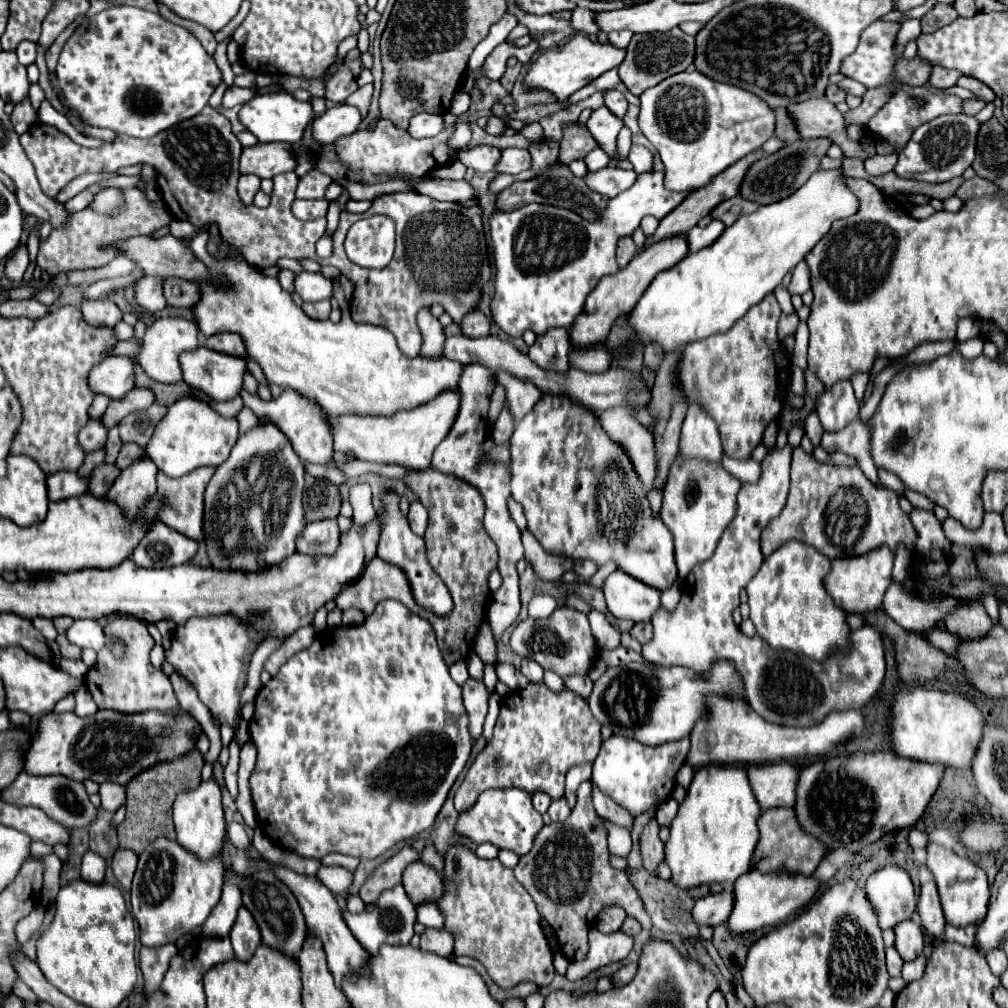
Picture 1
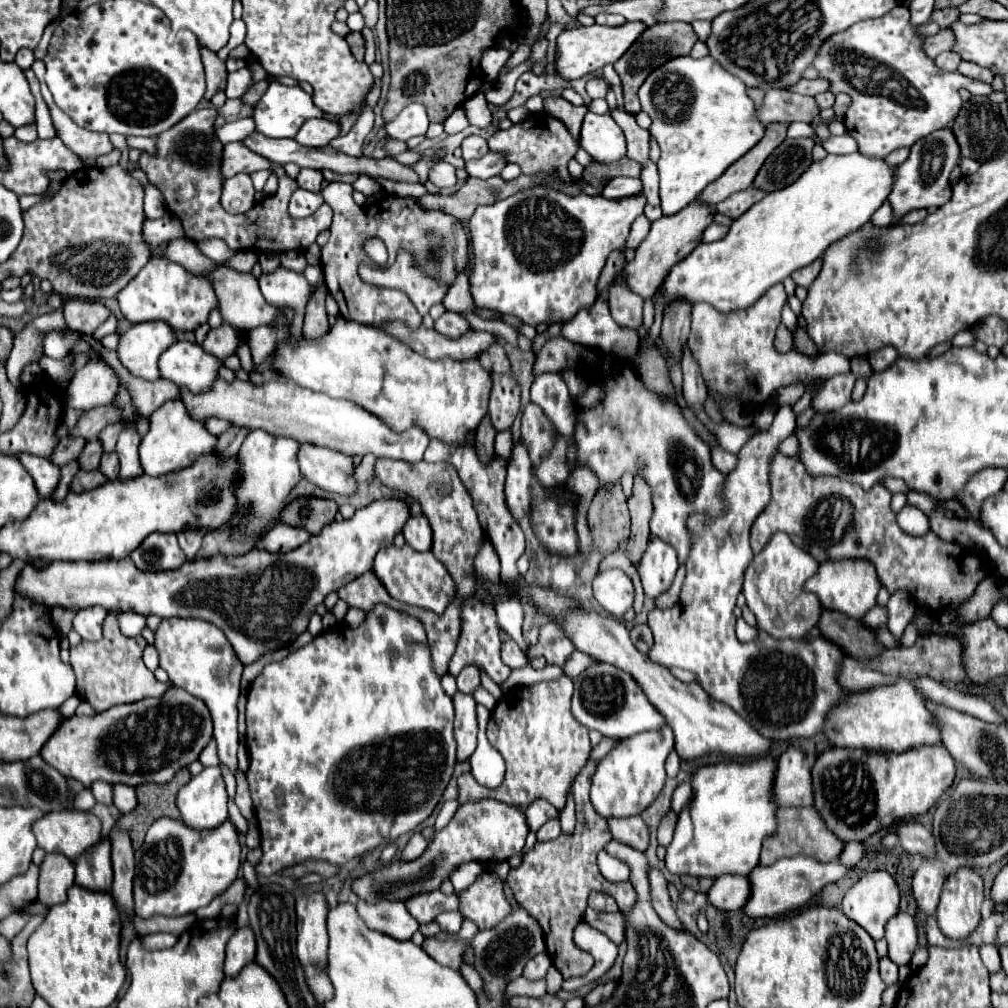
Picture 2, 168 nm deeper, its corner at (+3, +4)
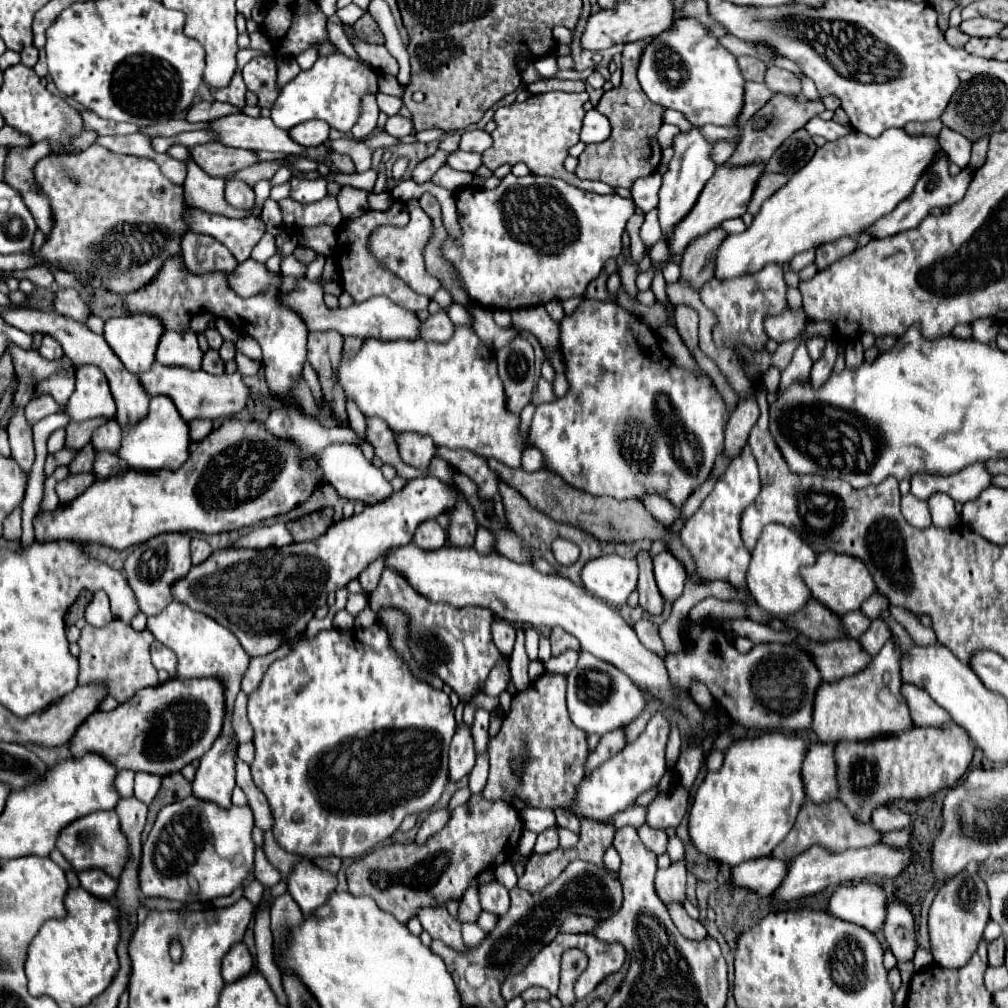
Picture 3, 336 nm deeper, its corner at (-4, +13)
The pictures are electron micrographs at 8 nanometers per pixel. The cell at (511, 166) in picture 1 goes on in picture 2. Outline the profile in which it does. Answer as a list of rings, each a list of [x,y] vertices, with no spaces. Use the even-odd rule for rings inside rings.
[[[487,152],[483,158],[477,158],[473,162],[465,162],[465,170],[469,176],[475,178],[491,178],[497,176],[505,168],[505,156]]]

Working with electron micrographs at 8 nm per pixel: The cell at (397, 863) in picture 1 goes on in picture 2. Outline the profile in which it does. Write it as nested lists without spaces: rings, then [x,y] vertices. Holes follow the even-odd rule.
[[[413,834],[411,840],[407,842],[405,850],[401,852],[401,858],[403,860],[415,860],[415,858],[419,858],[425,852],[427,844],[429,842],[427,842],[427,838],[423,838],[423,834]]]

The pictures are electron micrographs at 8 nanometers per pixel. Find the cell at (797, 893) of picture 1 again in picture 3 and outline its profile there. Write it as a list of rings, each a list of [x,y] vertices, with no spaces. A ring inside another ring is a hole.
[[[880,843],[874,847],[848,849],[842,853],[832,853],[820,845],[812,845],[810,849],[806,849],[804,853],[790,861],[786,877],[774,891],[774,897],[780,901],[794,901],[800,897],[820,893],[828,885],[836,885],[842,881],[862,881],[868,877],[898,877],[910,863],[910,857],[912,857],[910,849],[894,849]]]

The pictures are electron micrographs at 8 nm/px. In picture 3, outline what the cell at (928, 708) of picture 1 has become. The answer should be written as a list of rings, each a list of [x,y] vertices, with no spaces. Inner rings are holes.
[[[892,637],[864,671],[860,671],[848,679],[840,679],[836,683],[820,685],[820,689],[816,693],[816,709],[814,709],[812,729],[822,743],[840,743],[846,739],[848,741],[868,741],[868,739],[876,739],[882,735],[894,735],[894,733],[908,731],[914,727],[914,721],[910,717],[910,709],[908,709],[900,689],[902,689],[900,645],[898,645],[898,637]]]

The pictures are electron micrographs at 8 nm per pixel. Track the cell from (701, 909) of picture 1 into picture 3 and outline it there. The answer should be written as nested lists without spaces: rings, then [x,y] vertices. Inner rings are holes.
[[[760,857],[732,867],[730,883],[736,887],[756,891],[760,897],[768,897],[772,895],[772,889],[780,885],[780,879],[784,879],[784,873],[786,873],[784,861],[776,861],[774,857]]]

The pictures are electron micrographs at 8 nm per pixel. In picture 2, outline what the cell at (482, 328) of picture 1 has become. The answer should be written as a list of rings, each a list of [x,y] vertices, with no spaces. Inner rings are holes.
[[[445,312],[441,318],[435,320],[435,330],[439,334],[445,334],[447,338],[459,338],[461,334],[469,332],[469,322],[457,312]]]

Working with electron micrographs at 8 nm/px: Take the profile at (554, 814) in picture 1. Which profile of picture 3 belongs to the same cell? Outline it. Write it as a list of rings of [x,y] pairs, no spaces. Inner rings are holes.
[[[550,827],[538,835],[534,853],[548,853],[558,847],[558,827]]]

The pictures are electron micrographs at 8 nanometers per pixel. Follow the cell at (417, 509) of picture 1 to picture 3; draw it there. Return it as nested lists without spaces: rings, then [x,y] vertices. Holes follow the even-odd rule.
[[[434,519],[424,521],[418,525],[418,529],[414,533],[414,543],[420,549],[440,549],[446,545],[446,531]]]

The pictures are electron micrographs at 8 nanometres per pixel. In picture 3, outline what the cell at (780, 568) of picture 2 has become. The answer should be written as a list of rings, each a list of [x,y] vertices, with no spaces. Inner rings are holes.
[[[770,523],[762,529],[762,535],[756,543],[756,549],[752,551],[752,561],[748,567],[748,579],[746,585],[750,593],[754,595],[758,607],[762,607],[768,615],[786,619],[808,603],[812,597],[812,591],[806,587],[806,583],[800,577],[800,567],[804,565],[814,565],[816,553],[812,547],[808,547],[792,529],[780,525],[780,523]]]

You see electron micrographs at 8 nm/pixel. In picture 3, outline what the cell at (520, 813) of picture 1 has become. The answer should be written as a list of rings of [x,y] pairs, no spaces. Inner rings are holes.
[[[482,795],[470,799],[452,811],[446,827],[430,837],[422,847],[416,843],[380,847],[348,867],[348,885],[352,895],[368,895],[380,909],[406,923],[416,915],[418,907],[460,899],[472,877],[486,869],[494,869],[512,859],[524,823],[516,807],[508,801],[484,801]]]

